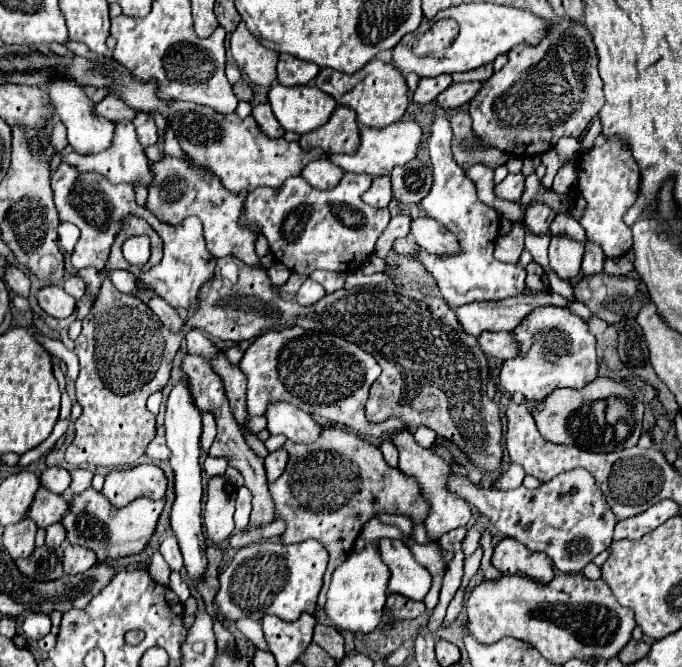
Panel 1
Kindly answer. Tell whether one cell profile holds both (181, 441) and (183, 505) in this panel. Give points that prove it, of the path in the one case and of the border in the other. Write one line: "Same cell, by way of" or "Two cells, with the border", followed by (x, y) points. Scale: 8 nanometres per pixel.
Same cell, by way of (183, 467)

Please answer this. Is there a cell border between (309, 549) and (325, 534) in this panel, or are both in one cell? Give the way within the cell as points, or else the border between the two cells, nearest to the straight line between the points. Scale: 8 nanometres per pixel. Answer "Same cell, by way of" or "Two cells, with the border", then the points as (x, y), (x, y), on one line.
Two cells, with the border (278, 540), (282, 544), (288, 545), (314, 539), (324, 545), (329, 554), (329, 564), (323, 577), (323, 584), (318, 598)

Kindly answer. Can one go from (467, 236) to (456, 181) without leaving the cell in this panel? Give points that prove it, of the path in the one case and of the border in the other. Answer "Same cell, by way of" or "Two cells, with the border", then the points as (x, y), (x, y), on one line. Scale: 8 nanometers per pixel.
Same cell, by way of (454, 192)

